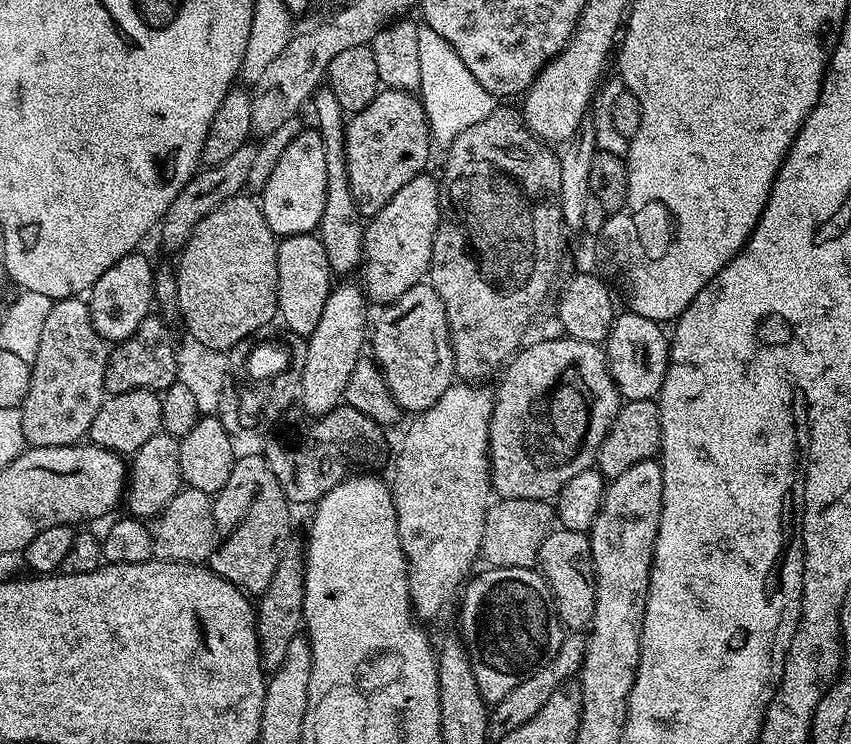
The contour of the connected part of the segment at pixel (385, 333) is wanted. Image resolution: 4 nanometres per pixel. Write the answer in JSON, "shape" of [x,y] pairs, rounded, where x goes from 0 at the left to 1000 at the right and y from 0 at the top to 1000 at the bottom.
{"shape":[[[495,379],[477,390],[448,419],[435,449],[437,481],[454,508],[456,523],[471,552],[496,555],[510,546],[536,511],[523,411],[508,383]]]}

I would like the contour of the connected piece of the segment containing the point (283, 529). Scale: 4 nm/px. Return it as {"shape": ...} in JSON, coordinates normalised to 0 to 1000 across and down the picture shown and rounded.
{"shape":[[[327,653],[322,661],[306,656],[301,675],[284,710],[266,720],[266,728],[255,724],[251,739],[244,746],[243,762],[289,797],[310,796],[313,788],[317,788],[317,776],[321,774],[340,726],[344,724],[342,687],[344,688],[344,684],[331,653]]]}

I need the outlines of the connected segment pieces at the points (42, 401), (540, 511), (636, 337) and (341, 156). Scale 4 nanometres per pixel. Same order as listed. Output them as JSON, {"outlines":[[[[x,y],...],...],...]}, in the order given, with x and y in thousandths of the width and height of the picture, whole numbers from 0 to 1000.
{"outlines":[[[[83,398],[62,407],[49,437],[45,476],[35,489],[35,519],[24,548],[29,598],[78,599],[93,597],[102,587],[110,556],[115,556],[125,536],[122,509],[128,472],[128,464],[110,444],[106,417],[95,399]]],[[[589,672],[575,676],[571,702],[566,707],[564,747],[570,759],[579,763],[630,763],[635,750],[635,735],[651,710],[651,683],[642,672]]],[[[733,417],[725,423],[719,442],[714,445],[712,458],[714,496],[734,539],[774,534],[787,477],[786,453],[776,441],[779,440],[772,431],[754,427],[754,422],[749,419]]],[[[384,116],[373,118],[365,132],[364,147],[371,155],[371,167],[369,176],[378,185],[378,203],[383,207],[383,277],[378,277],[378,293],[376,294],[376,305],[374,316],[377,325],[385,325],[385,320],[390,320],[392,325],[397,320],[407,320],[407,317],[428,317],[429,292],[423,289],[421,277],[416,272],[416,261],[411,255],[411,239],[407,234],[407,152],[402,142],[397,142],[397,132],[392,132],[392,121],[388,121]]]]}

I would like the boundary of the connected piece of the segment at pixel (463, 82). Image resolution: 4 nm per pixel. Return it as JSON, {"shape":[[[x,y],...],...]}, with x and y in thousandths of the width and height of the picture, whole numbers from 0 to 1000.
{"shape":[[[501,31],[491,36],[491,89],[496,94],[491,128],[503,160],[503,181],[514,200],[525,202],[543,175],[552,175],[552,169],[566,164],[566,159],[576,159],[578,149],[585,144],[584,130],[578,129],[571,116],[563,113],[552,94],[548,94],[548,83],[538,78],[533,62],[529,62],[519,46],[505,40]]]}

